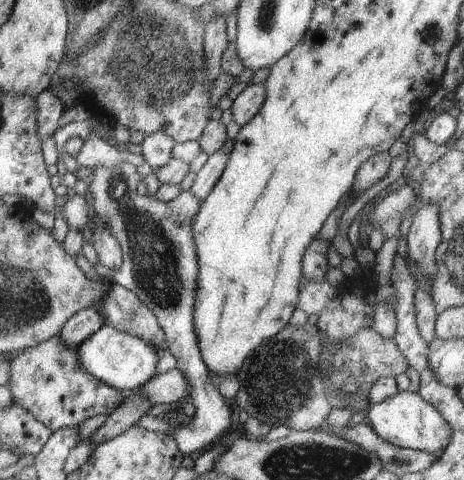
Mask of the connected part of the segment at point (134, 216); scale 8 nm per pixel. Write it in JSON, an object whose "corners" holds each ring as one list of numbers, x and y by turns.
{"corners":[[125,162,125,164,113,166,113,168,105,168,105,166,93,168,86,185,88,186,96,218,103,222,105,228,109,228,109,232,121,244,124,260,121,268,115,271,112,283,131,290,153,312,159,322,159,326,161,326,161,330,163,330,166,342,165,348,177,359,176,369,181,370,181,374,189,382,189,399,195,405,193,422,189,426,179,428,172,436,179,451,184,457,188,457,193,452,206,450,205,448,216,444,217,440,226,441,226,439,235,437,229,430,231,428,230,408,227,406,223,394,211,382,211,372,201,357,199,340,197,339,197,334,195,334,195,324,193,324,193,306,195,306,199,258,197,258,197,250,195,250,195,240,193,240,191,228,194,218,199,212,199,208,201,208,202,201,188,191,182,191,171,202,162,202,150,196,140,196,135,191,136,181,135,168,129,162]]}

